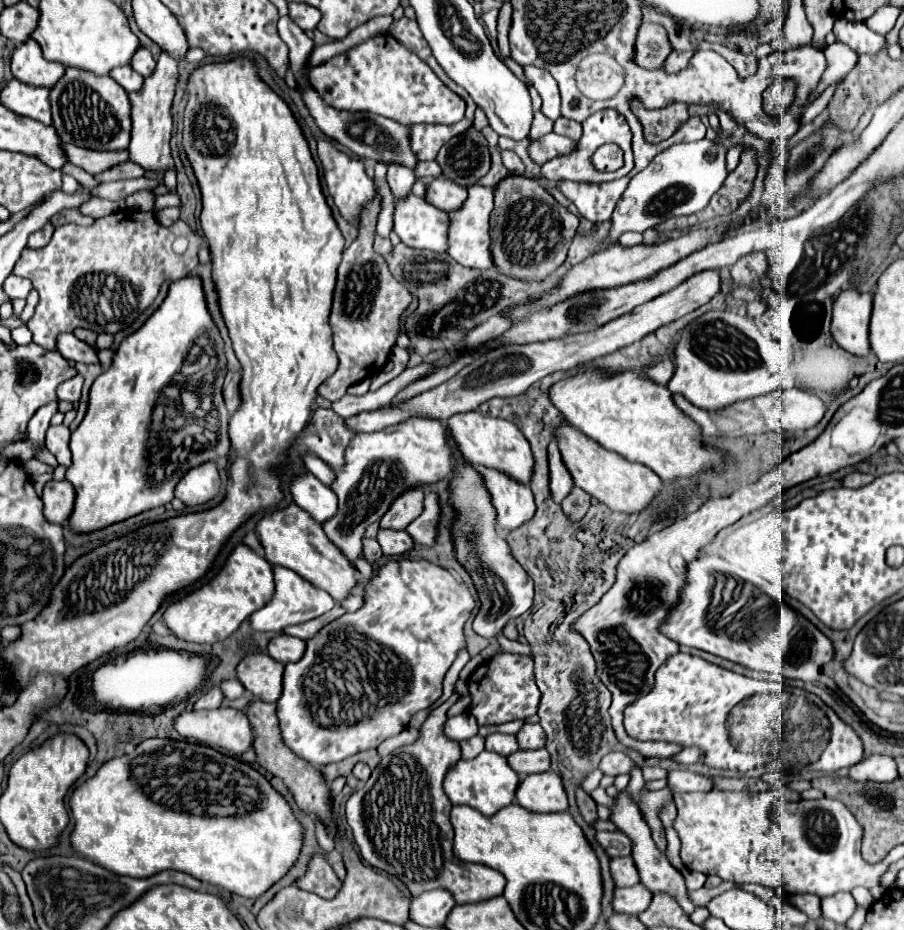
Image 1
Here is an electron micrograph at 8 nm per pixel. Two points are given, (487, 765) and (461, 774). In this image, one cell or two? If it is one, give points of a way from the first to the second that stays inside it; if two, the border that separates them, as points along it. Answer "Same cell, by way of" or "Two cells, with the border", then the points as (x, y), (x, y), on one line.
Same cell, by way of (474, 773)

